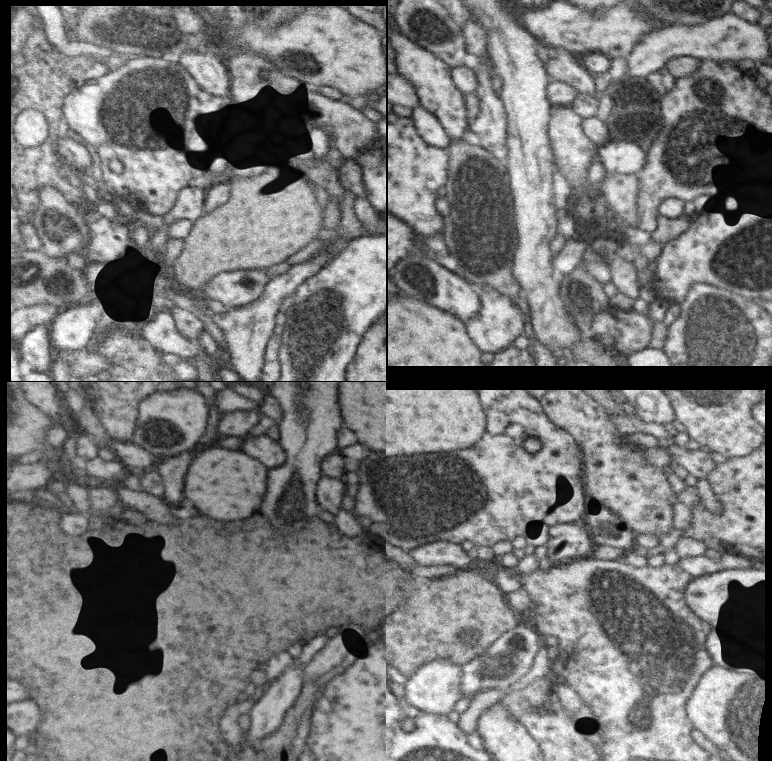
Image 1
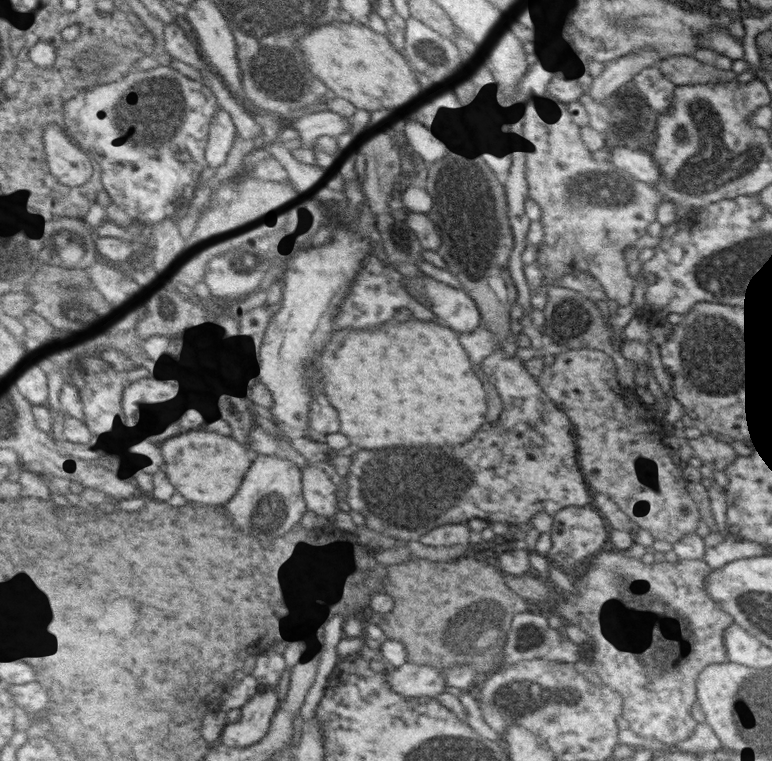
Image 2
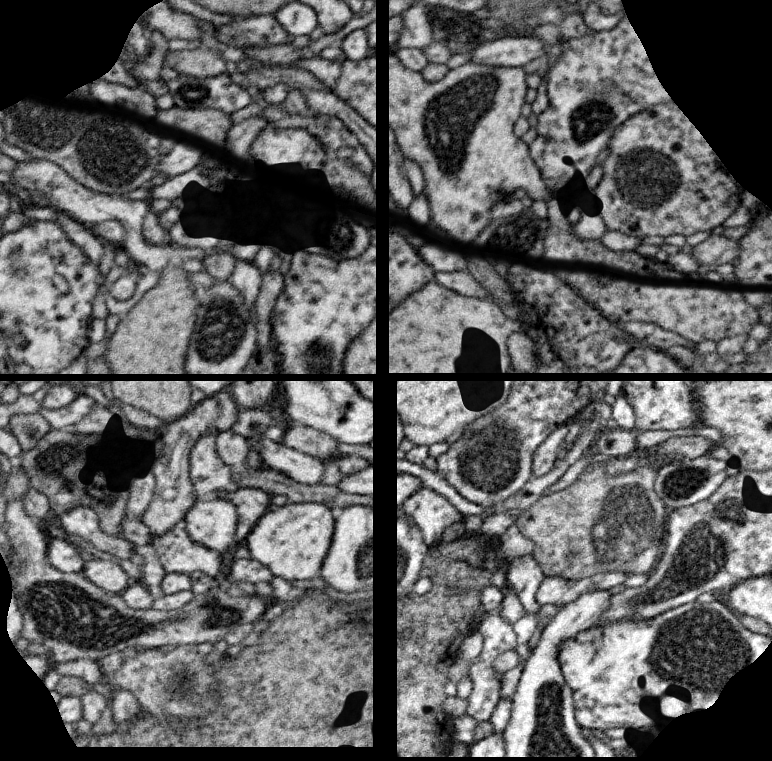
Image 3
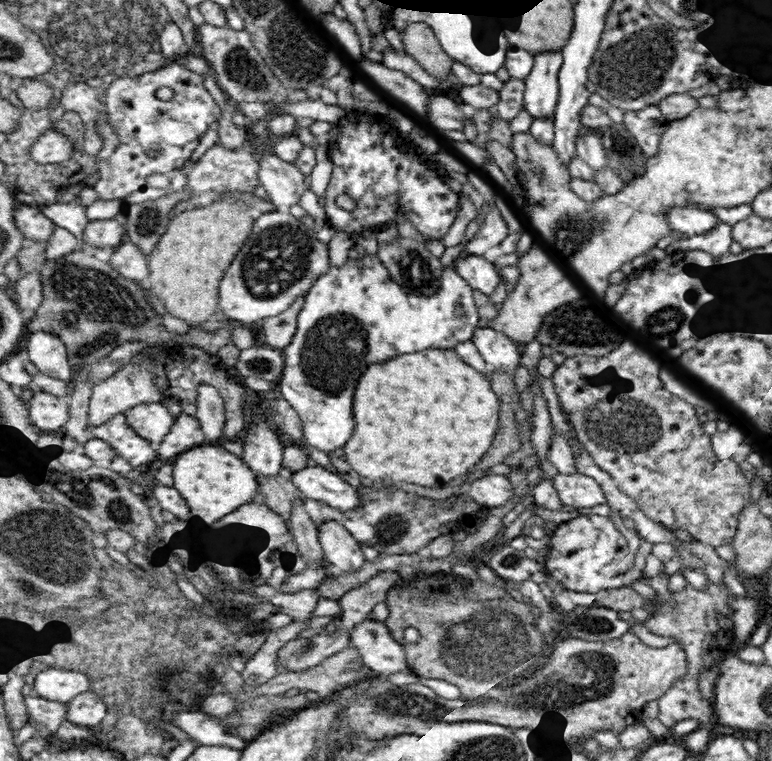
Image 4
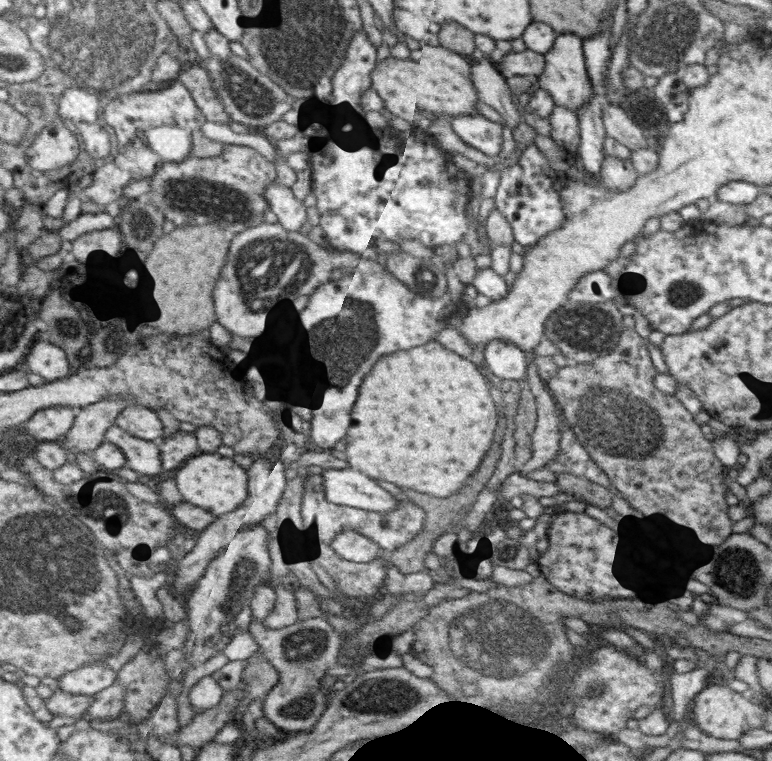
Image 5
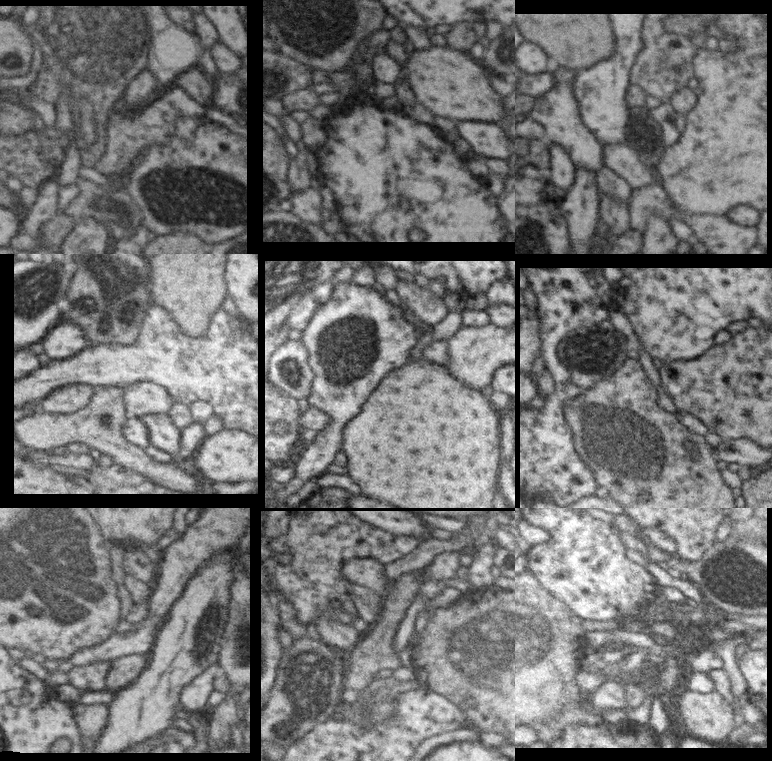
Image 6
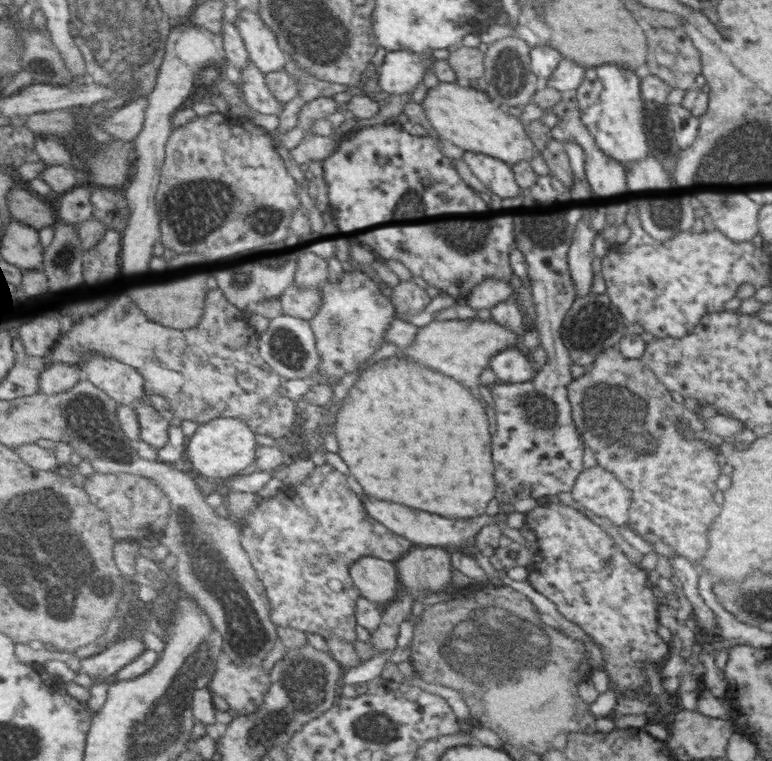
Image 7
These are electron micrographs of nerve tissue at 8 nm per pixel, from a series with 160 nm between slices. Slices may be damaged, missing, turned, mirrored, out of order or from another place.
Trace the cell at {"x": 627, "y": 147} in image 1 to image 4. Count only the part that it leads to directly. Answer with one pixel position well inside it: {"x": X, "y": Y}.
{"x": 689, "y": 222}

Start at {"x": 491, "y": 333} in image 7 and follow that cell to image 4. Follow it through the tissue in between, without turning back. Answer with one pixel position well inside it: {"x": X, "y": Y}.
{"x": 724, "y": 158}

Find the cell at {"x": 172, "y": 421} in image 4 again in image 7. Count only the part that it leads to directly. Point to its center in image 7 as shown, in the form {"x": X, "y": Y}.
{"x": 125, "y": 384}

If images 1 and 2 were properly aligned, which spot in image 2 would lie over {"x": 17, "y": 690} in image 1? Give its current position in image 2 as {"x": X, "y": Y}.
{"x": 0, "y": 675}

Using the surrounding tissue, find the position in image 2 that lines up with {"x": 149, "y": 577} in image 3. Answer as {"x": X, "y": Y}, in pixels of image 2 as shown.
{"x": 67, "y": 412}

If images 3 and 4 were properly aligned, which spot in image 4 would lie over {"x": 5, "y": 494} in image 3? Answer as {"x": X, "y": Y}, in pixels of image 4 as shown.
{"x": 4, "y": 277}

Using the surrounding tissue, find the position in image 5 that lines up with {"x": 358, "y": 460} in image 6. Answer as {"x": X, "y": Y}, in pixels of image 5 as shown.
{"x": 353, "y": 444}

